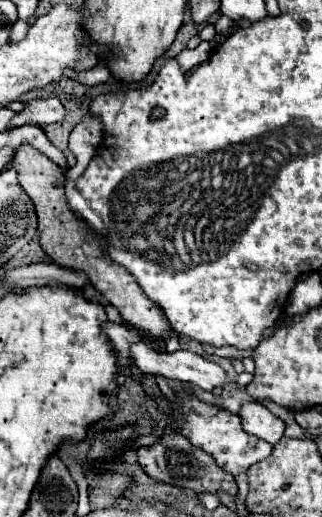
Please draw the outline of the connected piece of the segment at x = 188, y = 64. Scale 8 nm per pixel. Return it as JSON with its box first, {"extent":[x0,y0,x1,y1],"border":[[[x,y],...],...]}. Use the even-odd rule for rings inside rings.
{"extent":[178,41,212,71],"border":[[[202,41],[196,49],[184,49],[178,55],[178,61],[180,61],[180,65],[182,65],[184,71],[192,71],[194,67],[206,63],[210,59],[210,55],[212,55],[212,45],[206,43],[206,41]]]}

